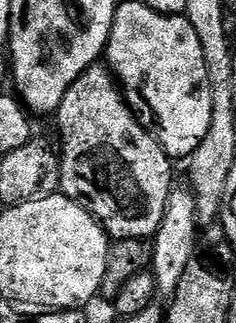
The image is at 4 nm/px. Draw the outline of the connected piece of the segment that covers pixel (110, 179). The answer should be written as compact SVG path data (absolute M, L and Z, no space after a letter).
M107 65L86 68L62 100L54 121L60 125L60 190L103 225L109 239L147 238L158 232L174 189L173 159L137 120Z

